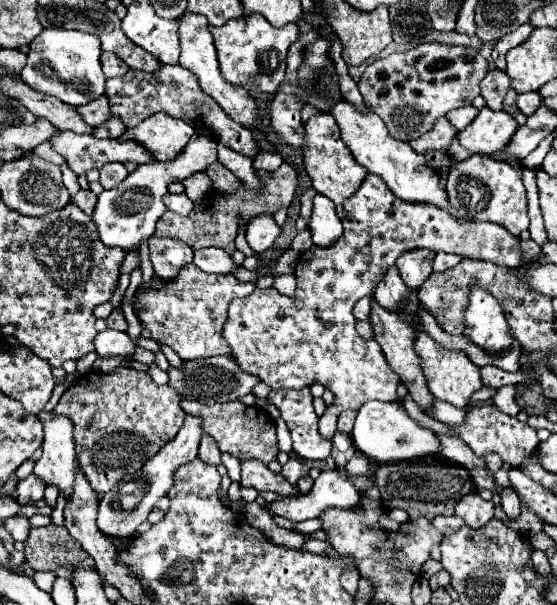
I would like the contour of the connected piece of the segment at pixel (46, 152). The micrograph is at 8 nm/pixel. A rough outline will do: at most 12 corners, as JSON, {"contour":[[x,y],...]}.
{"contour":[[50,140],[34,148],[40,158],[50,160],[58,166],[66,162],[54,152]]}

